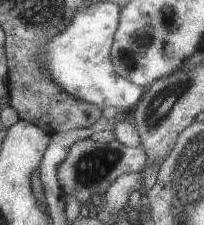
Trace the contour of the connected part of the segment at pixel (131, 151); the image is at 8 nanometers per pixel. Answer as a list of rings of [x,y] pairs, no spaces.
[[[87,138],[79,140],[59,168],[59,180],[63,184],[63,192],[71,195],[81,202],[82,206],[89,206],[93,196],[106,196],[111,190],[111,186],[123,175],[137,174],[139,170],[149,166],[149,152],[145,150],[145,145],[133,148],[123,144],[121,139],[110,142],[99,142]]]

